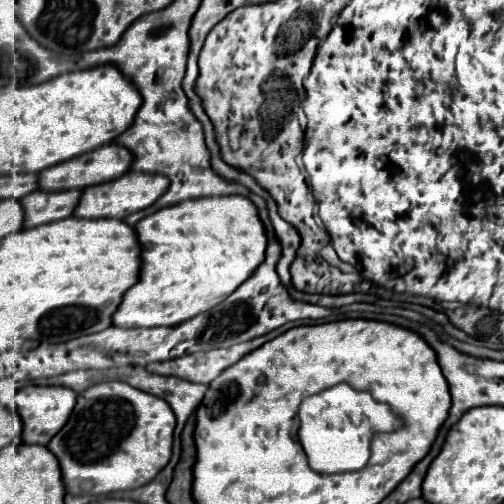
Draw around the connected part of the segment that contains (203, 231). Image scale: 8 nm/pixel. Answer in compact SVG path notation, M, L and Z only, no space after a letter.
M210 196L166 206L142 218L136 224L136 234L140 242L140 280L124 292L120 306L112 316L112 326L118 328L178 326L206 310L212 310L246 278L250 278L266 252L266 236L258 210L242 196Z

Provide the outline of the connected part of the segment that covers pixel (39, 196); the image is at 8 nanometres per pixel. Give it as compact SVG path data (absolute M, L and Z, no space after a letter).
M80 190L74 192L30 192L20 200L24 210L24 228L36 228L56 220L70 218L78 204Z

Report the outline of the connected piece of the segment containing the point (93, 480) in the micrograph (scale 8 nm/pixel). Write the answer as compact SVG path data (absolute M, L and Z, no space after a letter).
M102 382L78 394L76 406L68 422L48 442L48 450L60 462L62 482L68 494L100 496L110 492L124 492L148 484L168 464L172 454L174 428L176 428L176 416L172 408L158 396L132 388L126 382Z

